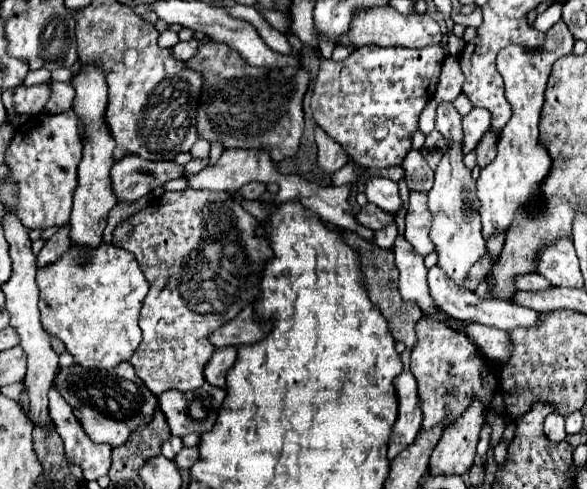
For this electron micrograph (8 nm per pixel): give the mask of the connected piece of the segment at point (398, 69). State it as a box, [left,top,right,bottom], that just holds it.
[311,45,445,167]

